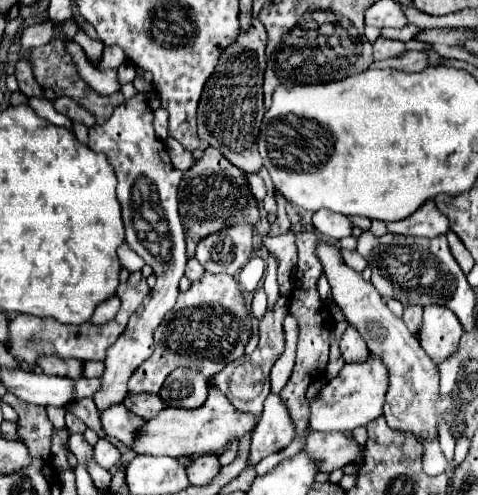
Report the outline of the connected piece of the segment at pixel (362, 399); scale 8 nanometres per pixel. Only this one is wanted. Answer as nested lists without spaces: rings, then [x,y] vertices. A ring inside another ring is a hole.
[[[369,353],[365,361],[345,363],[341,373],[335,379],[331,379],[309,403],[309,427],[313,431],[325,433],[333,431],[345,433],[357,427],[365,427],[369,421],[383,415],[387,389],[389,389],[389,371],[381,357]]]

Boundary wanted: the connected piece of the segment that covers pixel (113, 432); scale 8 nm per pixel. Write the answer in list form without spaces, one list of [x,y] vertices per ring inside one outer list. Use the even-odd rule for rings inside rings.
[[[111,405],[105,411],[99,411],[99,419],[105,435],[115,437],[125,445],[131,443],[131,437],[135,437],[139,425],[143,425],[143,417],[135,417],[135,413],[123,405]]]

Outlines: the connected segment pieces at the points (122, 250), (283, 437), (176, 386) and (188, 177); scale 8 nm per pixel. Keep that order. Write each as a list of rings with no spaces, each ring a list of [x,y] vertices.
[[[123,243],[119,249],[117,249],[117,255],[119,255],[119,261],[121,261],[121,265],[123,265],[123,269],[127,269],[127,271],[139,271],[145,263],[141,261],[141,257],[127,245],[127,243]]]
[[[269,395],[267,407],[263,409],[257,427],[253,429],[249,465],[257,465],[263,457],[279,453],[291,443],[291,439],[293,439],[293,425],[281,397]]]
[[[179,367],[163,383],[159,397],[167,407],[197,409],[207,399],[207,379],[197,369]]]
[[[207,147],[203,157],[199,157],[191,169],[185,171],[183,181],[179,185],[179,215],[185,227],[185,241],[187,241],[187,255],[195,255],[197,243],[211,235],[223,231],[227,225],[241,225],[247,223],[255,227],[259,217],[259,203],[249,189],[247,173],[227,161],[217,149]]]

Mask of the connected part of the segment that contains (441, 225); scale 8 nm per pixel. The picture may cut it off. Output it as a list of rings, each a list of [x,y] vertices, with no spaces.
[[[429,199],[411,217],[387,223],[387,229],[391,233],[413,235],[413,237],[437,237],[447,233],[449,221],[443,213],[439,213],[435,201]]]

